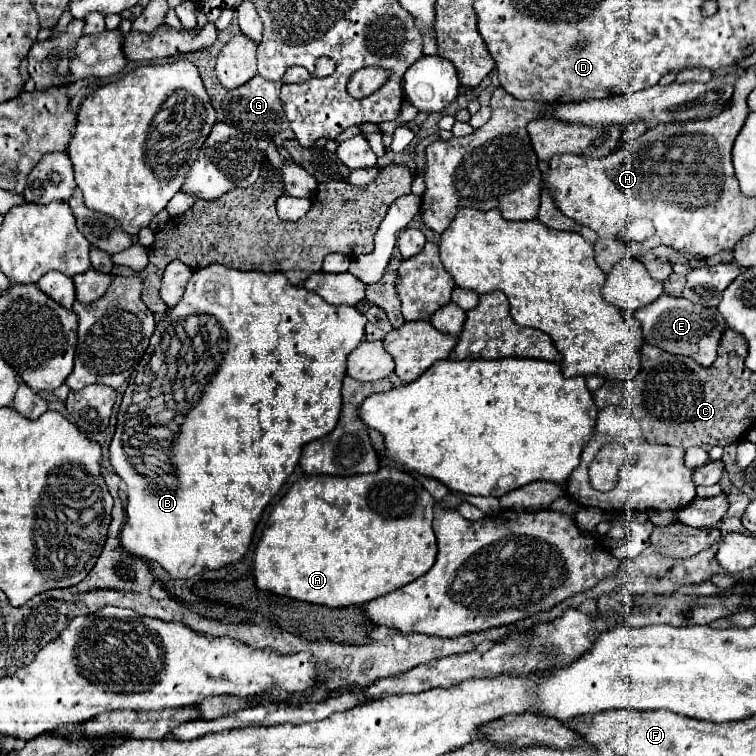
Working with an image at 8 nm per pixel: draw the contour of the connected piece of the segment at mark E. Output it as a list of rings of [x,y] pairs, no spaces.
[[[661,295],[649,307],[641,307],[635,313],[635,319],[641,325],[645,343],[657,345],[675,355],[689,355],[705,367],[715,361],[717,343],[721,339],[721,333],[727,329],[723,317],[715,309],[691,303],[683,297],[669,297],[669,295]]]

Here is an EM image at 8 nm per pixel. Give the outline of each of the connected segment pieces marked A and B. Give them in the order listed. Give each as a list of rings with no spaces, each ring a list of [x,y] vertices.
[[[381,467],[371,475],[309,475],[291,485],[285,497],[271,511],[271,525],[253,555],[255,585],[297,601],[309,601],[327,607],[365,605],[387,595],[401,585],[425,575],[437,555],[437,541],[431,529],[435,499],[425,487],[401,469]]]
[[[223,265],[193,271],[183,299],[155,325],[153,339],[129,377],[123,403],[117,415],[117,429],[109,445],[109,457],[115,473],[127,483],[127,523],[121,531],[121,547],[129,555],[159,563],[175,579],[189,579],[207,569],[221,569],[237,563],[249,549],[253,531],[267,507],[279,493],[287,477],[299,463],[301,447],[313,439],[321,439],[333,431],[341,413],[341,383],[347,371],[347,357],[365,341],[365,315],[351,305],[329,305],[319,295],[291,285],[283,273],[243,273]]]

